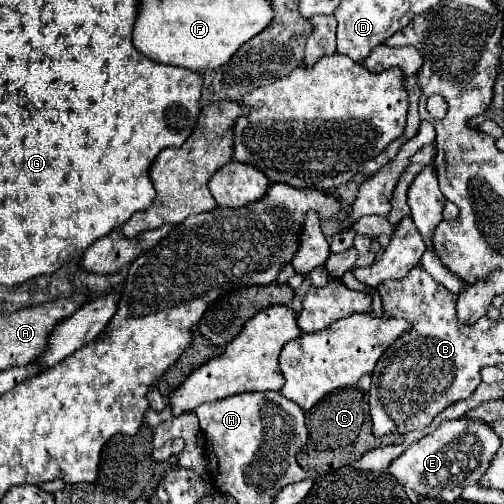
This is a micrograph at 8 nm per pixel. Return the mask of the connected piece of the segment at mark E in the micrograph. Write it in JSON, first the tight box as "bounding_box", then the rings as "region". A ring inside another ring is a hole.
{"bounding_box":[388,421,500,503],"region":[[[444,421],[434,433],[422,437],[420,441],[410,445],[400,457],[396,457],[390,463],[388,471],[398,479],[404,489],[410,489],[418,497],[444,499],[448,503],[454,503],[464,487],[478,483],[498,447],[500,437],[494,435],[494,431],[482,421]]]}

